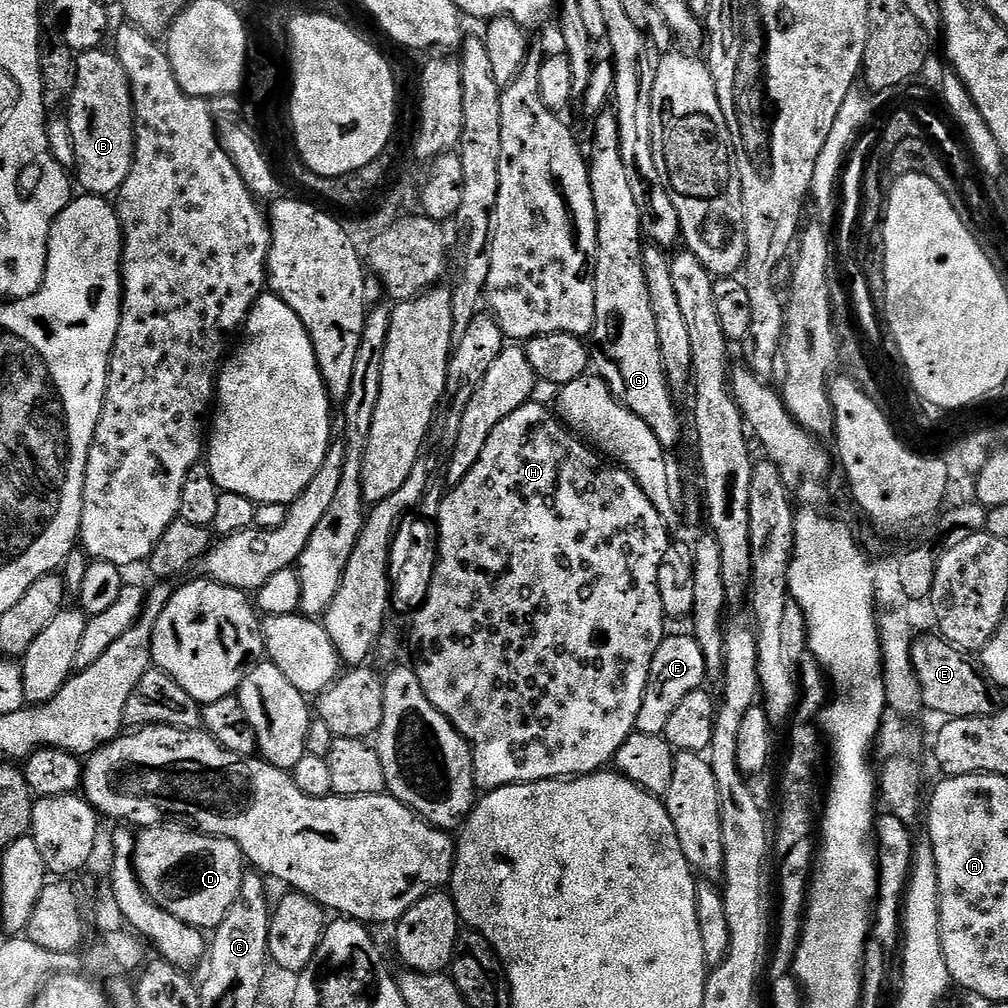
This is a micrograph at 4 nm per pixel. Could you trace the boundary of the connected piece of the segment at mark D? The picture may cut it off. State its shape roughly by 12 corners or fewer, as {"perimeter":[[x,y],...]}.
{"perimeter":[[143,829],[132,862],[146,894],[214,930],[246,871],[235,840]]}

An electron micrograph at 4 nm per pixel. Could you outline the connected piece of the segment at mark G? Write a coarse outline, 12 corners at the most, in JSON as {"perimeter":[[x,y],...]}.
{"perimeter":[[615,115],[587,153],[598,222],[594,368],[680,440]]}

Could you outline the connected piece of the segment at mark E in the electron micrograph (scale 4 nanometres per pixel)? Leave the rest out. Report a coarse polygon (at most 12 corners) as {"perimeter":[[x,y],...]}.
{"perimeter":[[943,636],[915,637],[923,707],[991,716],[983,671]]}

